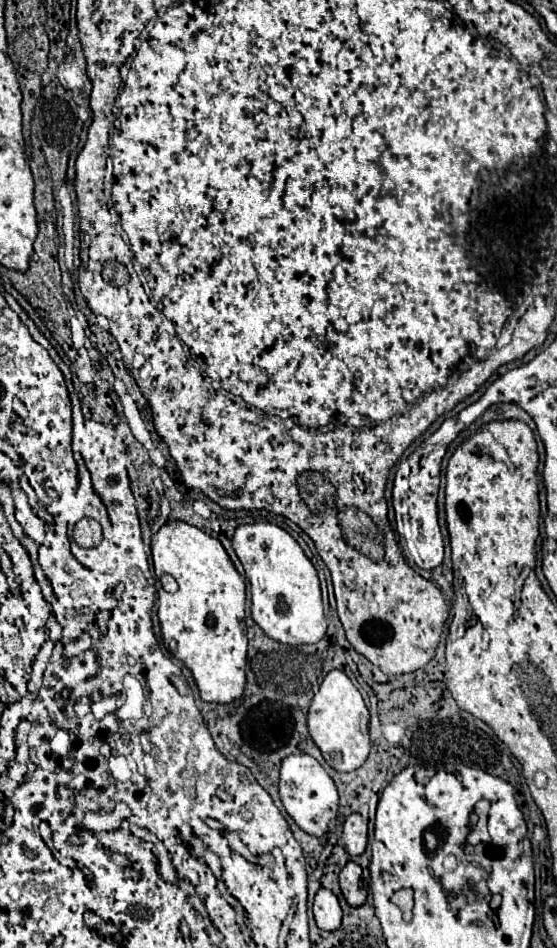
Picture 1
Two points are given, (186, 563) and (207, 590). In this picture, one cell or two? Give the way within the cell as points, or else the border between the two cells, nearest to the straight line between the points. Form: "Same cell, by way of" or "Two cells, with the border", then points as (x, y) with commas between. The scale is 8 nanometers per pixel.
Same cell, by way of (207, 573)

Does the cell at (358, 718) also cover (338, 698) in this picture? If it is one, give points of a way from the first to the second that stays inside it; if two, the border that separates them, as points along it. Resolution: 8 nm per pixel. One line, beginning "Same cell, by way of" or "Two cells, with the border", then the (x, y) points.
Same cell, by way of (342, 714)

